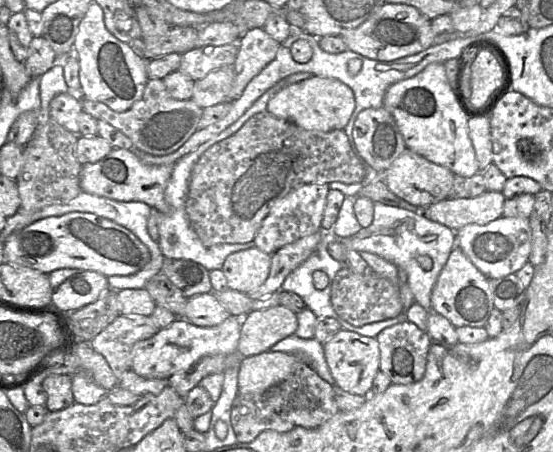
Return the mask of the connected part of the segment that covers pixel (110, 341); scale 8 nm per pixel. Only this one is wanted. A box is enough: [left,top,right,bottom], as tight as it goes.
[90,314,160,380]

